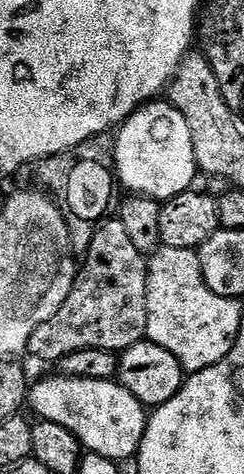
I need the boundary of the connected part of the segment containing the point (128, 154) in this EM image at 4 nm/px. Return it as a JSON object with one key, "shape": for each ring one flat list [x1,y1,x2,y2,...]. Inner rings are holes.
{"shape":[[171,102,144,103,121,124,117,134,113,171,124,192,166,201,192,190,191,182,197,176,193,133,189,133,189,121]]}

